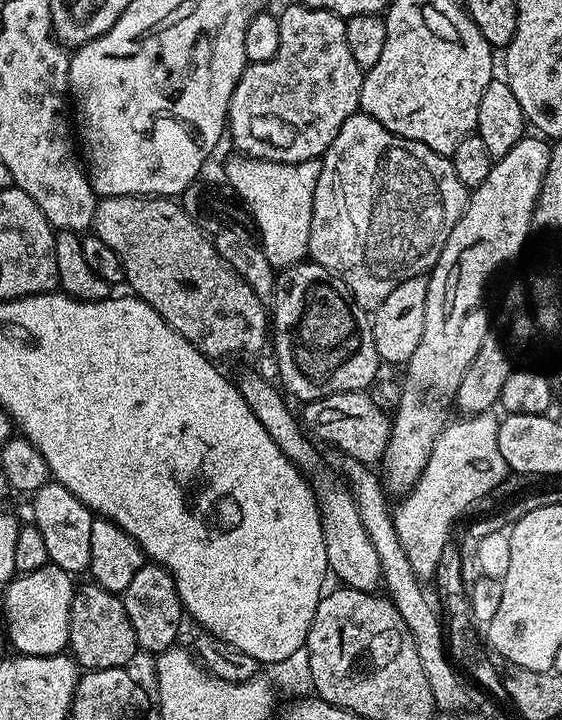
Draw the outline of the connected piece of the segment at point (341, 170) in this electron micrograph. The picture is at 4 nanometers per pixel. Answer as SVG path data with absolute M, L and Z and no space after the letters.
M357 111L346 122L342 122L342 130L338 130L338 135L334 137L334 142L324 151L320 160L320 173L318 174L318 186L314 186L314 210L312 220L308 224L310 242L308 243L308 256L311 263L321 264L326 270L330 270L336 276L346 282L346 286L352 292L352 297L362 306L365 312L371 314L375 312L382 302L386 302L386 297L390 295L390 290L398 286L398 282L406 282L415 276L422 276L431 273L432 268L438 262L442 254L442 246L446 246L446 238L450 238L450 230L462 218L464 207L468 205L469 189L464 187L462 182L458 182L458 174L454 174L454 166L451 159L434 150L430 146L422 146L422 142L414 142L386 130L382 122L370 118L365 112Z

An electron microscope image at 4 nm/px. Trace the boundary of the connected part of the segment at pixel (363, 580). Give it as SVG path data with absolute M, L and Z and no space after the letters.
M248 372L238 380L242 398L250 406L250 410L254 410L258 422L266 426L266 434L274 438L274 446L278 446L278 450L282 450L282 454L290 458L293 466L307 476L308 483L312 486L312 493L316 496L316 509L320 511L322 538L326 542L326 558L331 575L337 576L340 579L337 581L341 585L357 588L363 592L376 592L382 584L378 550L374 542L370 542L370 534L366 534L366 526L362 526L362 514L358 514L358 506L355 498L352 497L349 485L333 469L332 473L324 465L319 450L315 448L317 445L313 437L306 431L297 413L295 416L288 409L289 401L282 395L281 389L275 383L273 384L263 380L256 372Z

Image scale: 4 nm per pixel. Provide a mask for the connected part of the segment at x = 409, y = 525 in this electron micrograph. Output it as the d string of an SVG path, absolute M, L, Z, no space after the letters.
M491 411L483 412L477 416L464 416L463 418L456 418L460 420L453 419L451 423L445 427L443 434L441 434L441 436L438 438L438 442L430 454L430 462L426 462L426 470L422 470L422 478L420 478L414 487L411 488L408 493L406 493L403 499L401 499L404 501L402 501L397 508L394 508L394 511L392 512L392 521L398 530L398 538L402 542L402 546L406 552L406 558L410 560L410 566L412 567L417 579L419 579L421 582L431 581L433 577L435 577L436 567L438 566L438 558L442 554L442 546L446 546L450 542L451 536L448 535L450 535L452 532L452 523L454 523L455 520L458 519L459 516L471 506L471 504L476 504L480 499L483 498L483 496L490 495L491 492L503 482L504 475L509 475L510 469L508 463L506 462L506 458L502 458L502 454L498 450L498 430L500 429L501 417L496 415L497 413L495 411Z

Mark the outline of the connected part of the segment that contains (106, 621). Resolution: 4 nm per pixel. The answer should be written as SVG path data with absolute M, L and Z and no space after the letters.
M87 582L75 589L70 606L68 648L73 660L81 669L123 668L130 662L138 645L134 626L126 618L126 606L117 593L106 590L94 582Z

